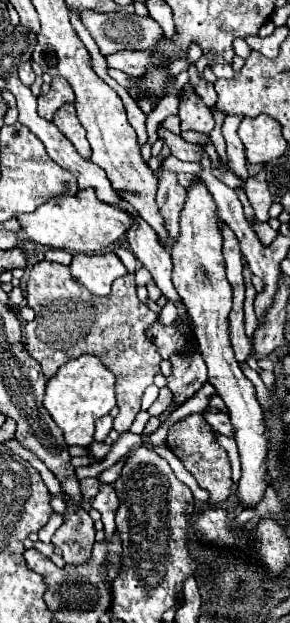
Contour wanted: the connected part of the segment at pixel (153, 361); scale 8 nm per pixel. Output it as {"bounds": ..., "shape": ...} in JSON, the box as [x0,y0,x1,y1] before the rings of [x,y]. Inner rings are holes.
{"bounds":[24,262,160,432],"shape":[[[38,262],[30,268],[28,272],[28,306],[36,312],[36,318],[32,322],[26,324],[24,332],[26,332],[26,350],[28,354],[40,362],[42,366],[42,374],[46,378],[52,378],[58,368],[62,364],[66,364],[72,358],[78,358],[82,354],[92,354],[98,356],[106,368],[116,376],[116,384],[118,384],[118,416],[114,418],[114,430],[116,432],[126,432],[130,430],[136,414],[140,412],[140,402],[142,402],[142,394],[146,390],[146,386],[150,386],[154,382],[154,376],[160,374],[160,354],[158,350],[154,350],[154,344],[146,338],[146,330],[148,326],[158,318],[158,314],[154,314],[152,310],[148,310],[136,296],[136,282],[134,282],[134,274],[126,274],[126,278],[118,278],[118,282],[114,282],[112,292],[108,296],[96,296],[90,294],[82,284],[78,284],[68,266],[62,264],[54,264],[54,262]]]}

